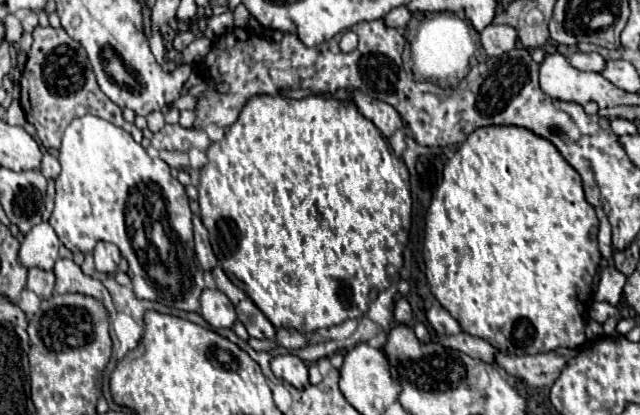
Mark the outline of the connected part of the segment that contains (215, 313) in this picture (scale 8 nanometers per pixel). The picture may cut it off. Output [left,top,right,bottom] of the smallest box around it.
[201,288,237,328]

